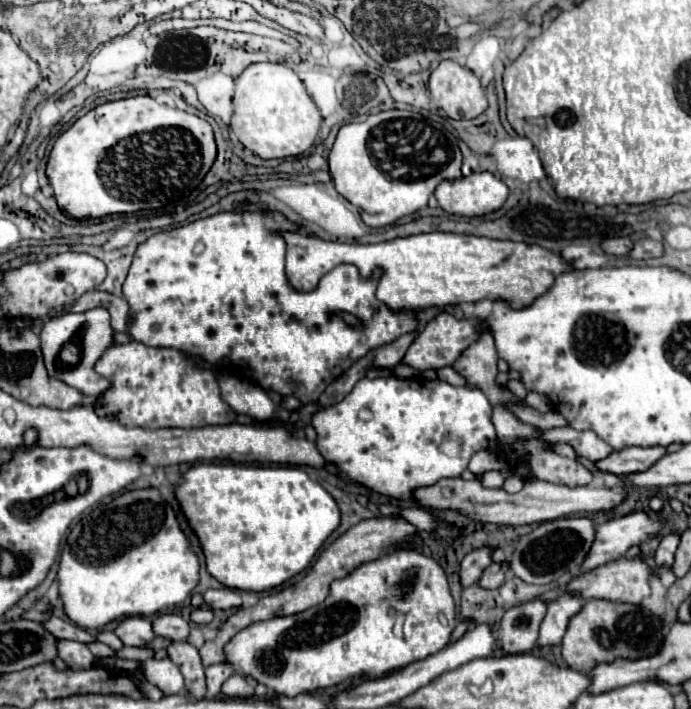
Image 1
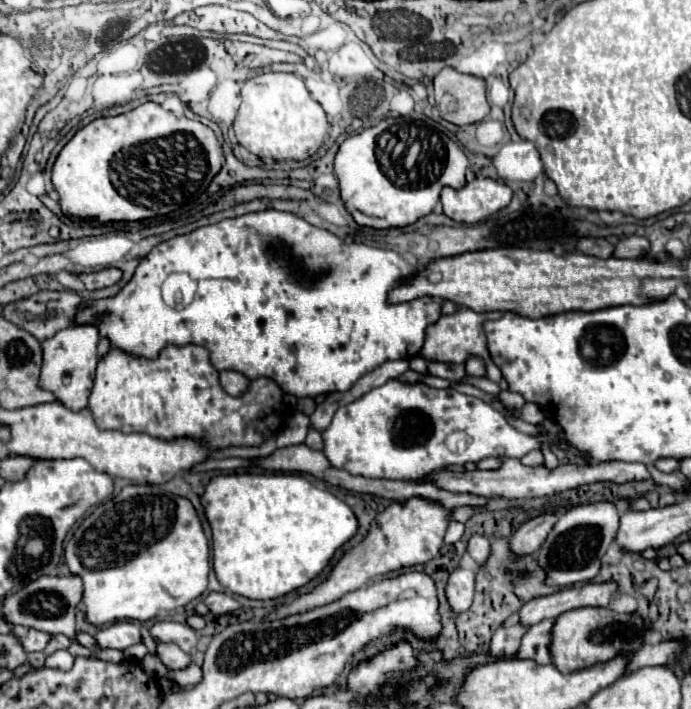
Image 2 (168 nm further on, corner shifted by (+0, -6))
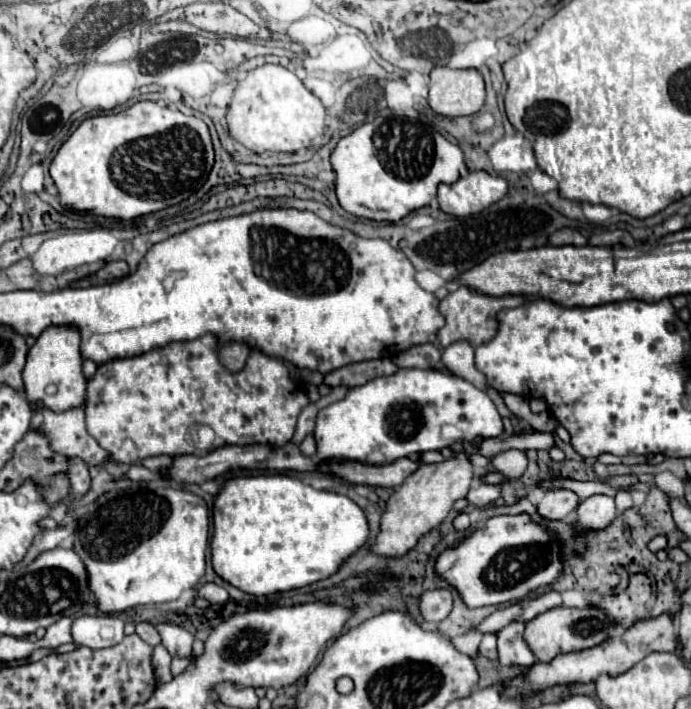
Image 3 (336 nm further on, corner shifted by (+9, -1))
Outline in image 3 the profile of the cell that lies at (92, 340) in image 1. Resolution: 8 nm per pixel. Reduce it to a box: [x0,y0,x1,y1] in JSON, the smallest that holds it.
[23,325,85,413]

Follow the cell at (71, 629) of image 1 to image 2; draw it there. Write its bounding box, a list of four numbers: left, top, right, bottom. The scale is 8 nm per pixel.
[10,626,52,654]

